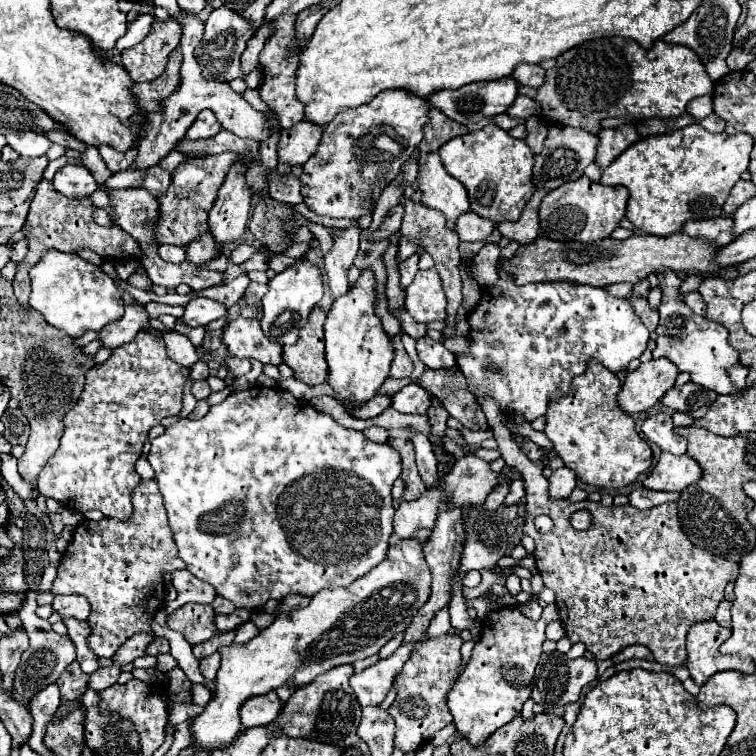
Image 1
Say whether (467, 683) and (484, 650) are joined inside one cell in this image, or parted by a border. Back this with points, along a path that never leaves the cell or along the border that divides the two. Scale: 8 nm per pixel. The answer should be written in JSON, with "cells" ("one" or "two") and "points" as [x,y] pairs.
{"cells":"one","points":[[470,683],[474,674]]}

